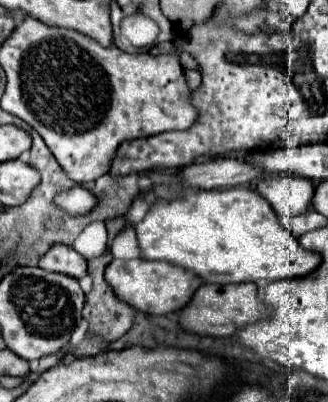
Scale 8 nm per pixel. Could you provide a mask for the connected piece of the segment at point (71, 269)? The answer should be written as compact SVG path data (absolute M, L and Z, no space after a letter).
M55 243L49 247L49 251L39 259L39 267L55 273L73 275L75 279L87 275L87 261L83 255L79 255L73 247Z

